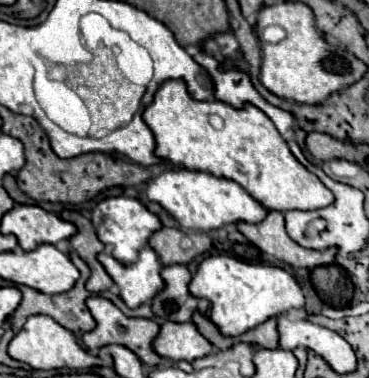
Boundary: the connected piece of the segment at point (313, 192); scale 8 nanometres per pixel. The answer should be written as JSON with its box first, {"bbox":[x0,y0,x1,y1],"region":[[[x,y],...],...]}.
{"bbox":[143,79,335,213],"region":[[[173,79],[173,81],[161,83],[161,87],[155,93],[153,103],[143,111],[143,121],[149,125],[149,129],[155,135],[157,157],[165,159],[167,163],[175,167],[183,165],[193,171],[207,171],[215,177],[233,179],[267,209],[275,209],[281,213],[289,209],[311,211],[311,209],[321,209],[321,207],[331,205],[335,199],[333,193],[319,181],[319,177],[307,171],[295,159],[295,155],[289,151],[287,143],[279,135],[271,119],[267,119],[267,115],[251,103],[245,103],[241,109],[237,109],[223,101],[197,101],[189,95],[183,79]]]}

